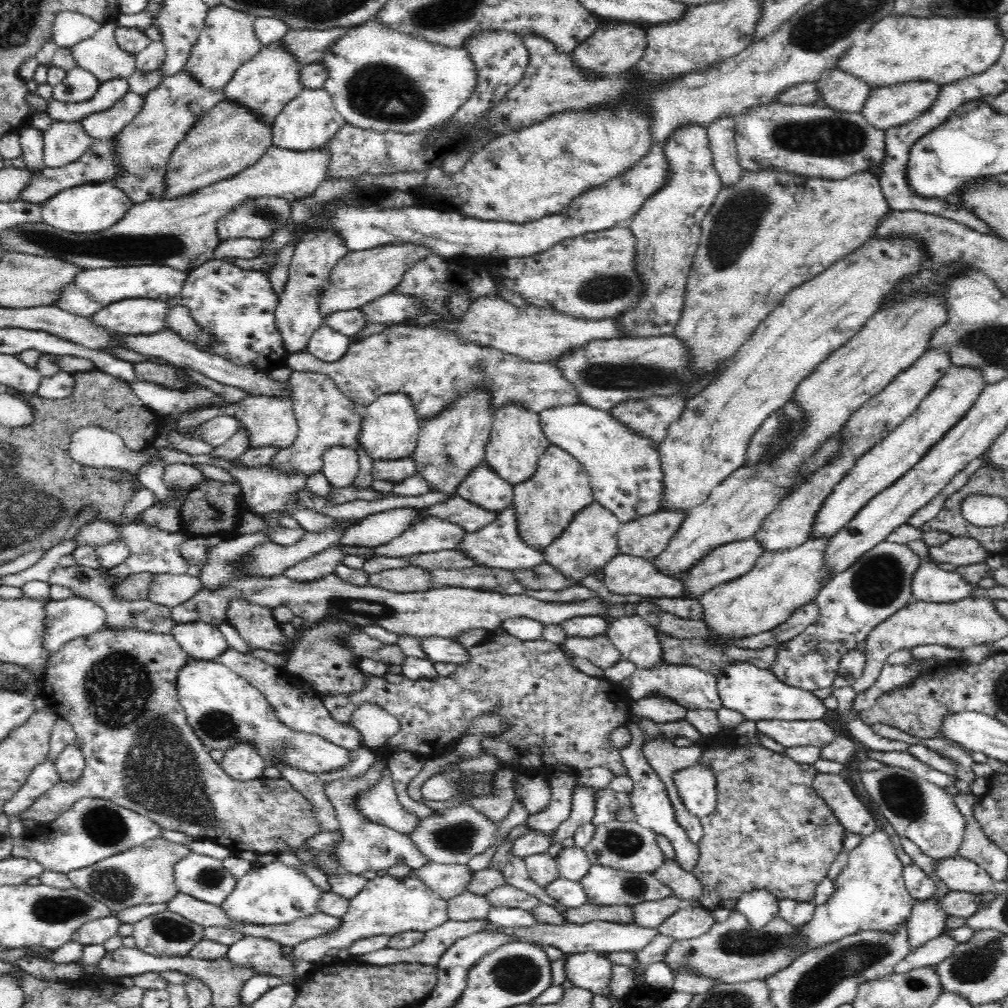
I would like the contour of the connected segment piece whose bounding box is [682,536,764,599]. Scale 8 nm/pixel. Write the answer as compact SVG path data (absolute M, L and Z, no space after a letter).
M754 536L711 550L691 568L690 576L682 580L688 593L684 597L699 599L707 590L750 572L763 552Z

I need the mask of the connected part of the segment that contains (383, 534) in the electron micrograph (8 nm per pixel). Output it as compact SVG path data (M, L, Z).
M393 508L374 513L350 525L343 532L341 543L346 546L374 548L392 542L418 520L417 508Z

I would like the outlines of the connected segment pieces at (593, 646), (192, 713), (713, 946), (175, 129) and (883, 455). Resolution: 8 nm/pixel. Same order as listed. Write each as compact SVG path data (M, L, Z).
M606 634L588 638L568 637L563 648L572 652L574 656L587 658L594 665L603 669L616 664L618 659L622 658L620 651Z
M189 658L178 671L177 698L204 748L224 752L237 742L252 743L266 764L290 763L302 771L318 773L345 767L351 759L346 748L336 746L317 734L296 732L282 724L266 697L239 674L216 660Z
M732 910L724 922L717 922L706 934L690 940L675 940L666 952L664 963L673 971L687 968L720 983L765 980L806 954L806 951L796 947L795 936L799 935L800 929L801 926L792 926L782 917L776 916L772 922L758 930L752 928L744 913Z
M181 70L174 76L163 78L154 90L145 94L142 110L136 118L120 135L112 138L118 157L118 174L112 178L114 185L120 187L135 203L160 200L168 188L164 178L174 148L186 138L199 118L224 99L222 89L202 86L188 71Z
M952 366L946 375L938 380L934 390L928 394L921 406L897 426L894 432L883 438L882 442L878 442L863 454L846 477L834 486L832 494L826 496L820 512L816 514L810 536L828 537L830 540L875 494L893 485L898 478L902 478L908 470L921 462L922 455L974 406L984 388L986 384L980 369Z

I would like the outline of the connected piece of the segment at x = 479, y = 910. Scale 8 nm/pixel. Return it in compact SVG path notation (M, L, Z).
M465 891L447 900L448 918L453 921L486 919L492 905L485 896Z

